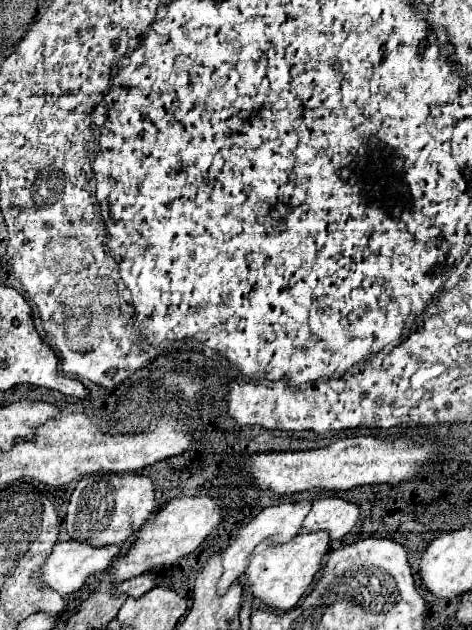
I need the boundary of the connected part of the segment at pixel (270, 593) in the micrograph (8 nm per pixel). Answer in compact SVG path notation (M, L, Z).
M327 531L299 533L295 539L287 543L259 543L255 547L251 563L245 571L245 593L255 595L269 607L277 609L293 609L299 599L311 589L321 569L321 559L331 545L331 537Z

